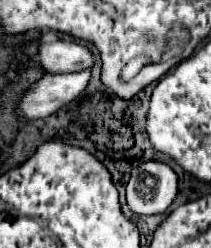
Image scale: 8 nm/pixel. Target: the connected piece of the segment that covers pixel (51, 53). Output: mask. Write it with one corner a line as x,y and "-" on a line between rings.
57,40
39,46
39,66
43,72
67,74
81,72
93,64
93,54
79,42

